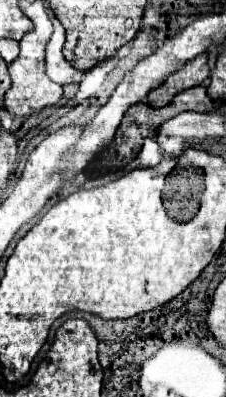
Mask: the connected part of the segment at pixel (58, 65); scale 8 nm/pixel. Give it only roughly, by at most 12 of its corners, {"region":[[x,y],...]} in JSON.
{"region":[[55,22],[47,44],[47,76],[61,84],[79,84],[83,72],[63,58],[65,28]]}

